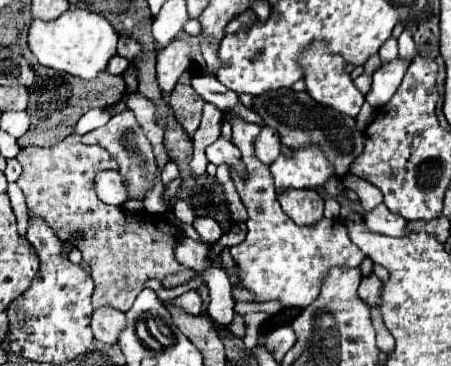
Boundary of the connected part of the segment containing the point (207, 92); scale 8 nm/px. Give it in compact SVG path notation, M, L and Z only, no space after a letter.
M199 75L199 77L193 77L193 79L191 79L191 85L193 85L193 89L195 89L205 101L213 103L213 105L219 107L221 111L233 109L235 115L239 115L239 117L243 117L243 119L247 119L247 121L251 121L251 123L263 125L263 123L261 123L261 117L259 117L255 111L251 111L251 109L247 109L245 105L241 105L241 101L237 99L237 93L231 91L231 89L227 89L223 83L219 83L215 75Z

